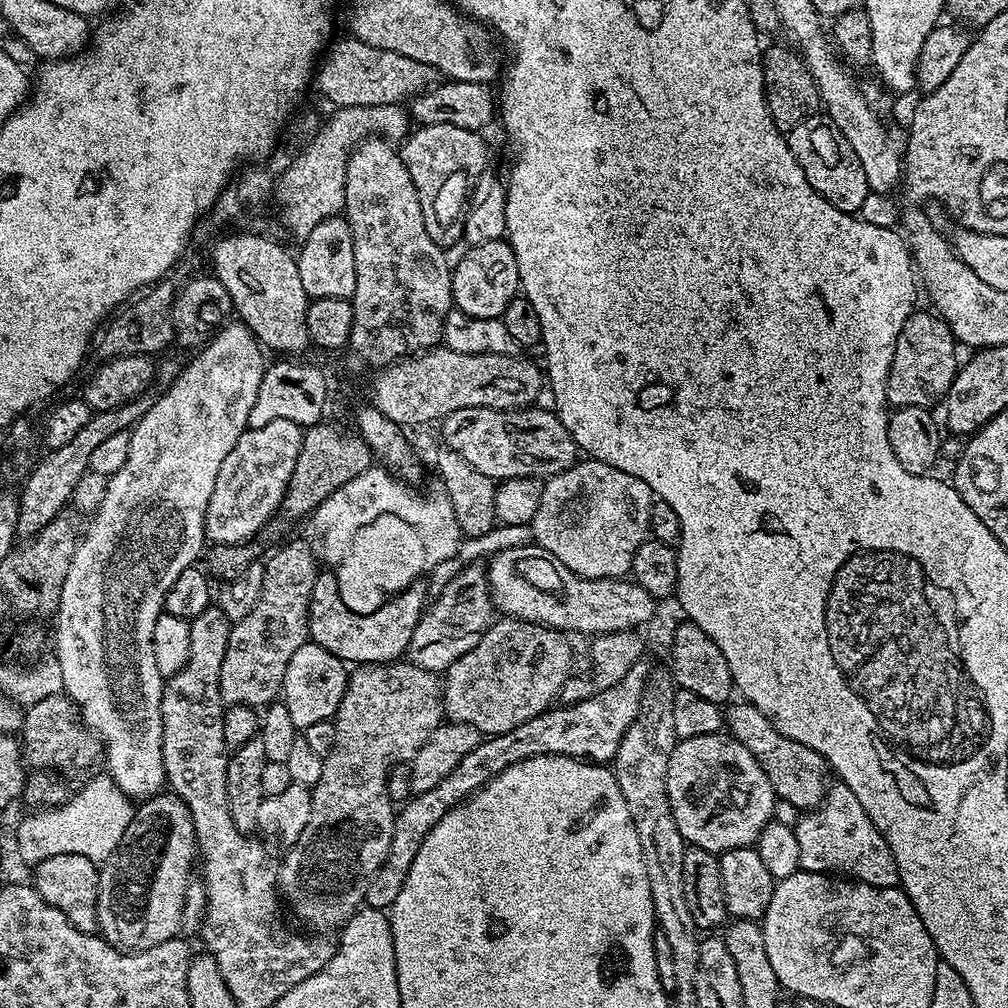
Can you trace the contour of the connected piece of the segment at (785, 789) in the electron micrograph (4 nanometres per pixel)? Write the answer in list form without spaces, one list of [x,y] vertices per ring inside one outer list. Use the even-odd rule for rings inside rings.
[[[747,702],[739,703],[733,703],[727,709],[727,735],[742,742],[742,746],[746,746],[750,754],[754,754],[758,766],[762,766],[766,778],[770,778],[770,786],[783,803],[785,800],[786,803],[800,808],[799,810],[817,808],[824,800],[826,785],[829,783],[830,769],[826,761],[814,750],[802,746],[802,742],[794,742],[794,738],[786,738],[772,725],[770,718],[762,714],[762,710]]]

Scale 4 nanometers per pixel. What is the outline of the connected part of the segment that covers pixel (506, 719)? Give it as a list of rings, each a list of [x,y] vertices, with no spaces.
[[[500,618],[489,624],[479,642],[443,673],[445,717],[453,724],[474,726],[488,736],[497,736],[514,730],[514,726],[522,726],[522,722],[545,711],[559,697],[568,677],[573,675],[572,648],[568,640],[565,633],[546,624],[531,624],[517,618]]]

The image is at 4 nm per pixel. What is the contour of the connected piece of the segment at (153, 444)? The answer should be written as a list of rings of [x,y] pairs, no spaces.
[[[233,322],[225,323],[223,327],[221,327],[219,331],[213,335],[212,339],[209,340],[203,348],[199,349],[195,355],[193,355],[196,357],[194,357],[188,365],[185,363],[183,367],[181,367],[179,376],[177,376],[171,384],[167,385],[167,387],[163,389],[164,393],[162,393],[160,397],[157,395],[155,399],[153,399],[148,413],[146,413],[145,416],[143,416],[142,419],[139,420],[139,422],[131,429],[130,454],[126,454],[126,462],[122,462],[122,470],[118,470],[114,475],[107,477],[105,484],[108,485],[106,485],[104,488],[104,497],[101,498],[100,505],[97,506],[96,513],[93,514],[92,521],[90,521],[88,524],[88,529],[86,529],[85,532],[83,529],[82,539],[76,545],[76,553],[74,554],[74,558],[70,558],[70,570],[66,570],[66,582],[62,582],[62,598],[58,602],[57,614],[54,619],[54,642],[56,638],[56,648],[54,648],[54,654],[58,658],[58,666],[62,670],[62,682],[64,683],[63,691],[66,693],[68,699],[71,700],[77,708],[79,708],[81,720],[83,720],[85,725],[87,725],[87,727],[91,729],[91,731],[98,737],[102,745],[102,756],[106,761],[106,764],[108,760],[108,768],[106,768],[107,775],[111,776],[112,781],[115,782],[115,784],[118,785],[120,789],[122,789],[123,792],[125,792],[125,794],[130,798],[137,798],[136,796],[140,796],[139,798],[155,796],[161,791],[161,789],[165,787],[166,784],[164,762],[162,760],[162,730],[164,729],[162,726],[162,694],[164,693],[166,677],[159,672],[158,664],[155,661],[155,623],[158,622],[160,614],[164,612],[166,594],[170,594],[170,590],[174,586],[174,582],[178,582],[178,574],[182,574],[182,570],[193,567],[193,565],[199,561],[196,559],[198,559],[199,556],[201,559],[202,553],[205,551],[206,537],[204,534],[204,523],[206,522],[206,506],[210,506],[210,494],[214,494],[214,482],[218,478],[218,470],[222,470],[222,462],[226,462],[226,454],[230,454],[230,450],[234,450],[234,442],[238,442],[240,435],[248,428],[250,410],[254,406],[254,398],[258,398],[258,386],[262,386],[262,378],[264,377],[264,370],[266,367],[266,359],[264,360],[264,355],[266,355],[265,349],[262,347],[260,341],[257,340],[254,333],[252,333],[250,329],[243,324],[243,322],[235,322],[236,324],[232,323]]]

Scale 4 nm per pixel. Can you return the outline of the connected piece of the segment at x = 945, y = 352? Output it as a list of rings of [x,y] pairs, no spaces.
[[[913,311],[906,318],[894,346],[894,358],[890,362],[890,374],[886,382],[888,402],[893,409],[906,406],[931,409],[932,404],[939,405],[947,397],[958,371],[958,341],[947,322],[931,311],[920,311]]]

